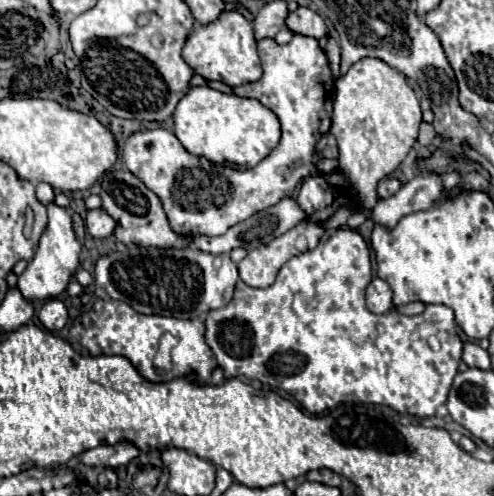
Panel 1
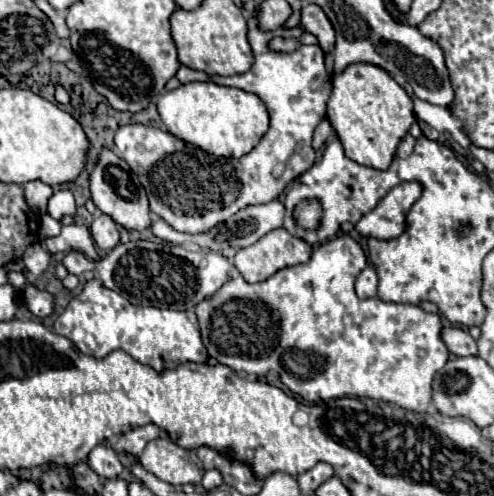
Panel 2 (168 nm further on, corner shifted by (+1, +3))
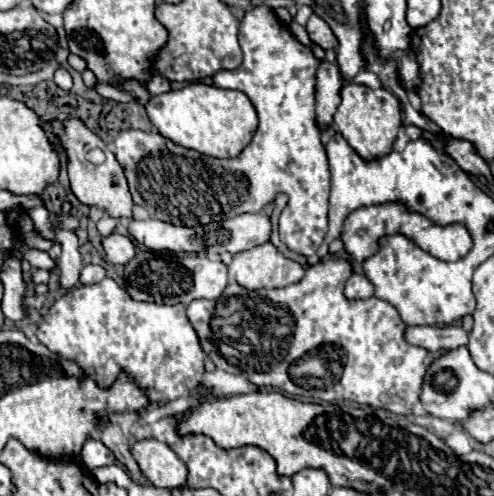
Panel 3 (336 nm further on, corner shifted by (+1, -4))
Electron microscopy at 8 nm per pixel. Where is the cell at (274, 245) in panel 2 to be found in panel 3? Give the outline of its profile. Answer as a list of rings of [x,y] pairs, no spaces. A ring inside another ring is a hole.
[[[271,242],[235,254],[229,264],[229,276],[249,290],[295,284],[303,278],[303,274],[305,268],[299,262],[285,258]]]

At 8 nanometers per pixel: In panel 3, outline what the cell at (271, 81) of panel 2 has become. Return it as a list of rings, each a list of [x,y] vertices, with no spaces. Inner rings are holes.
[[[257,6],[245,12],[245,18],[239,24],[239,44],[243,50],[243,64],[237,70],[219,70],[213,80],[217,88],[241,90],[253,102],[259,126],[253,134],[249,146],[237,158],[211,158],[195,150],[173,144],[163,138],[159,132],[143,130],[123,130],[115,138],[115,156],[125,168],[129,190],[137,206],[147,208],[151,218],[171,222],[175,226],[201,226],[217,222],[217,218],[233,218],[243,212],[259,212],[263,206],[271,204],[277,194],[287,194],[289,204],[281,212],[281,240],[295,252],[311,256],[321,246],[327,234],[327,156],[321,144],[321,136],[315,128],[315,88],[317,88],[317,68],[319,60],[315,58],[309,46],[303,46],[297,38],[291,36],[287,24],[277,20],[275,12],[269,6]]]

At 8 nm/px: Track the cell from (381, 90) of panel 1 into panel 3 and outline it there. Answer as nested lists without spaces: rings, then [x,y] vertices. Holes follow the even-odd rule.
[[[345,84],[339,94],[341,104],[333,114],[336,131],[363,160],[375,160],[389,154],[393,150],[393,142],[401,126],[401,102],[397,100],[397,96],[387,92],[385,88],[373,90],[363,84]]]

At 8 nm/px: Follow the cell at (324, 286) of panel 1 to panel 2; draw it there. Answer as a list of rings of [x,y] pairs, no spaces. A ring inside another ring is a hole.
[[[339,235],[335,239],[329,239],[327,243],[321,243],[319,247],[313,249],[313,255],[309,259],[309,263],[305,265],[295,265],[295,267],[285,267],[279,273],[275,273],[271,279],[263,281],[263,283],[247,283],[239,273],[233,273],[231,281],[227,285],[223,285],[223,289],[219,289],[219,293],[215,293],[215,297],[207,297],[207,301],[201,301],[195,311],[197,311],[197,319],[199,319],[199,327],[201,327],[201,337],[203,337],[203,345],[209,351],[209,357],[217,359],[221,365],[231,367],[237,373],[253,373],[257,377],[261,375],[269,375],[271,371],[275,371],[279,375],[279,379],[283,381],[285,387],[289,387],[295,395],[301,395],[305,401],[309,403],[319,403],[319,401],[327,401],[327,399],[335,399],[335,397],[371,397],[371,399],[381,399],[381,401],[389,401],[389,403],[397,403],[403,409],[409,411],[417,411],[417,413],[425,413],[427,405],[431,403],[431,383],[435,373],[447,363],[449,359],[449,351],[441,339],[441,321],[437,313],[427,313],[423,311],[419,305],[403,305],[403,303],[385,303],[377,297],[371,299],[359,299],[355,295],[355,279],[357,275],[365,269],[367,265],[367,257],[363,253],[363,249],[359,247],[357,241],[353,241],[349,235]]]

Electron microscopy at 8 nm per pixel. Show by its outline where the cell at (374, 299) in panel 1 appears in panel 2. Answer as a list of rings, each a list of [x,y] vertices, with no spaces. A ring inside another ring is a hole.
[[[371,265],[365,267],[365,269],[359,273],[359,277],[357,277],[357,281],[355,281],[355,291],[357,291],[357,295],[359,295],[361,299],[377,297],[377,273],[375,273],[375,269],[373,269]]]

